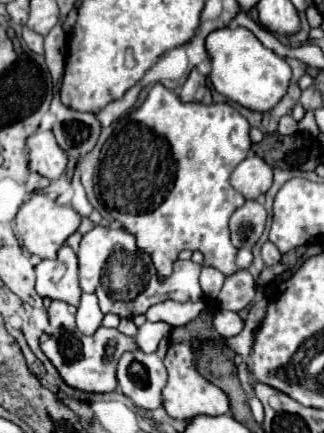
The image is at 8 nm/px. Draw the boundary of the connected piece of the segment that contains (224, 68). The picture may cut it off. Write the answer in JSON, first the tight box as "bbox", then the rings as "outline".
{"bbox":[207,26,291,112],"outline":[[[229,26],[215,30],[207,38],[207,50],[211,56],[211,84],[219,94],[237,102],[239,106],[255,112],[269,112],[287,94],[291,82],[291,68],[287,60],[265,48],[247,28]]]}

